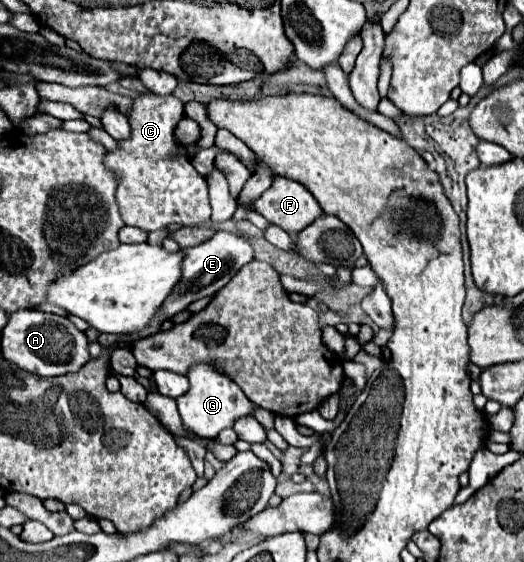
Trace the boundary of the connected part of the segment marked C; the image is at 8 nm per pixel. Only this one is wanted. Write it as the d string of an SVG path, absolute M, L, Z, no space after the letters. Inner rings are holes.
M146 91L134 99L126 117L130 121L130 137L118 141L118 147L104 155L104 167L118 175L116 203L122 221L148 233L170 223L204 225L212 215L206 177L194 169L190 159L178 155L174 137L174 129L184 117L184 103L174 95Z

